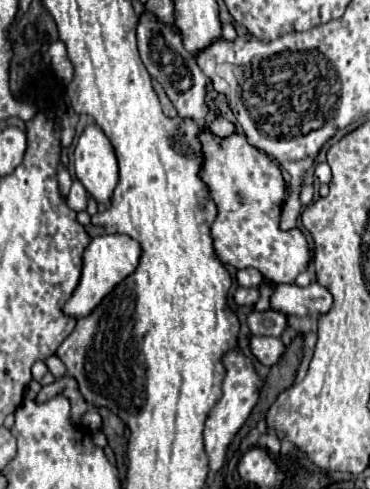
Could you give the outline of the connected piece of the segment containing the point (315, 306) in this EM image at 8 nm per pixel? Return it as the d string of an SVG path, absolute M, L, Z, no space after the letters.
M311 283L309 287L273 285L271 309L283 315L307 317L311 313L327 313L331 309L331 303L331 293L319 283Z

